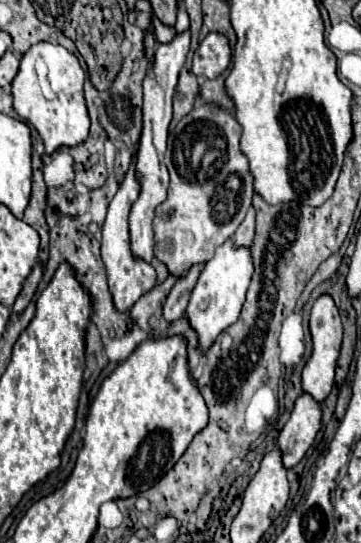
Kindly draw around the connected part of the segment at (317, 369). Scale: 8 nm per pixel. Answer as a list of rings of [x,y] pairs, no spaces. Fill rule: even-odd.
[[[321,295],[313,309],[311,309],[311,317],[309,317],[309,331],[311,331],[311,339],[313,339],[313,351],[309,361],[303,367],[301,373],[301,391],[309,393],[317,403],[325,401],[333,389],[333,377],[335,377],[335,363],[339,357],[339,349],[341,349],[341,337],[343,337],[343,327],[339,321],[339,311],[333,303],[333,299],[329,295]]]

